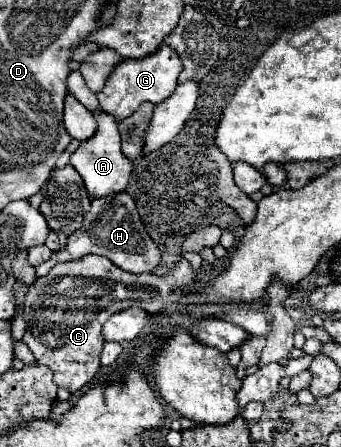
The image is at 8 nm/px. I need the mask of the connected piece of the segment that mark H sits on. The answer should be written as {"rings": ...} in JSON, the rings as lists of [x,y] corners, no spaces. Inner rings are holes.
{"rings":[[[113,194],[111,198],[103,198],[97,200],[97,208],[91,208],[89,214],[83,220],[83,228],[75,234],[69,236],[65,252],[53,252],[51,260],[47,260],[45,264],[39,264],[35,268],[35,278],[45,276],[53,264],[57,262],[69,262],[69,260],[79,260],[87,254],[99,254],[109,258],[113,264],[117,264],[121,270],[133,272],[133,274],[143,274],[143,272],[153,272],[153,268],[161,262],[161,252],[157,248],[157,244],[151,240],[151,236],[147,234],[137,206],[133,202],[133,198],[129,194]]]}

